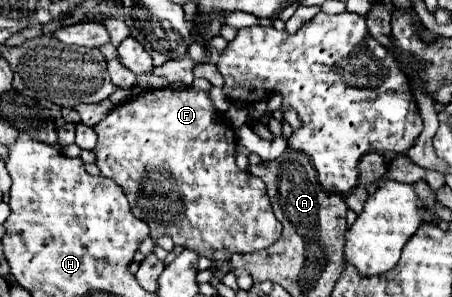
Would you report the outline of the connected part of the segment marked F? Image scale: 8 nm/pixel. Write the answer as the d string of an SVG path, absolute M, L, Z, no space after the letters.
M177 85L164 89L144 91L138 96L132 97L125 104L115 106L107 114L107 118L101 120L95 126L95 134L99 136L97 146L95 146L95 156L97 156L95 164L99 166L99 170L101 170L103 176L115 180L123 188L123 192L125 192L125 196L127 196L127 200L131 204L133 214L149 224L153 238L159 238L159 236L167 234L167 236L173 238L173 242L177 246L191 248L197 254L207 256L213 262L229 262L231 254L235 254L235 252L257 252L257 250L263 250L263 248L271 246L275 240L279 240L279 236L281 236L281 224L279 224L279 220L273 214L273 208L271 208L265 184L263 184L263 180L253 178L251 174L247 174L245 170L241 170L235 164L235 158L233 158L233 154L235 154L235 144L233 144L235 142L235 134L233 134L233 130L231 130L231 126L227 122L219 122L219 120L215 122L215 108L213 108L207 92L193 90L192 86L182 86L181 88Z

